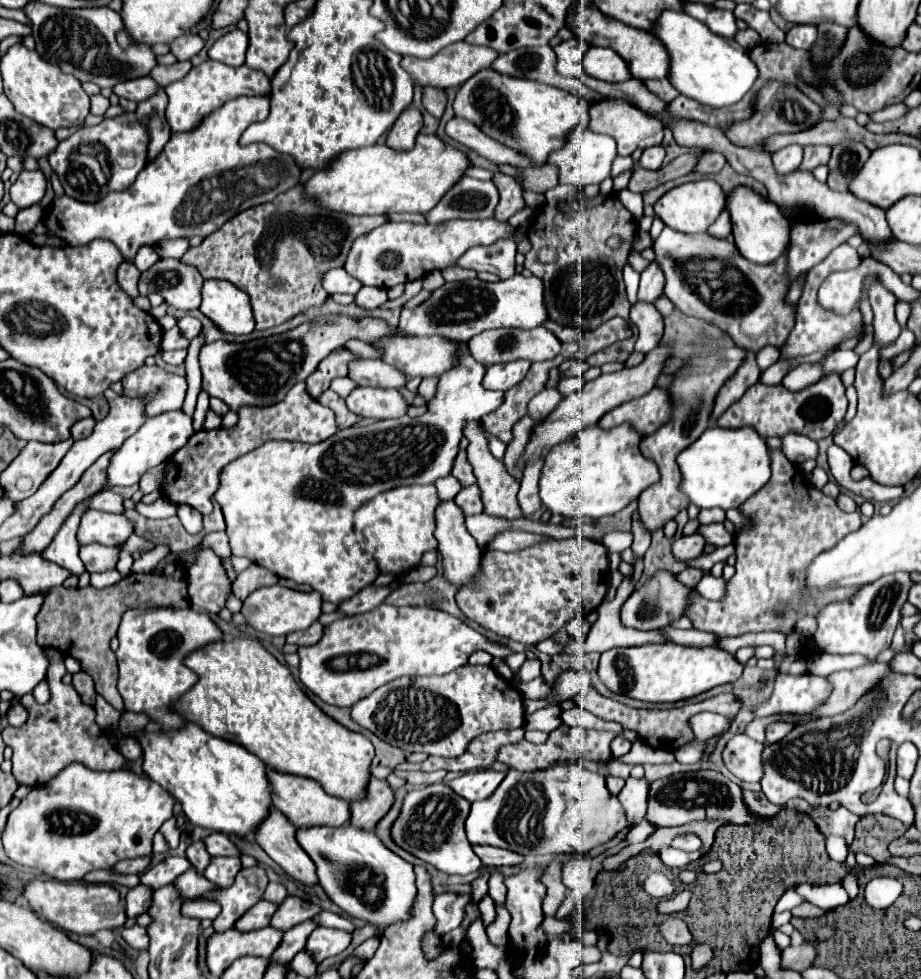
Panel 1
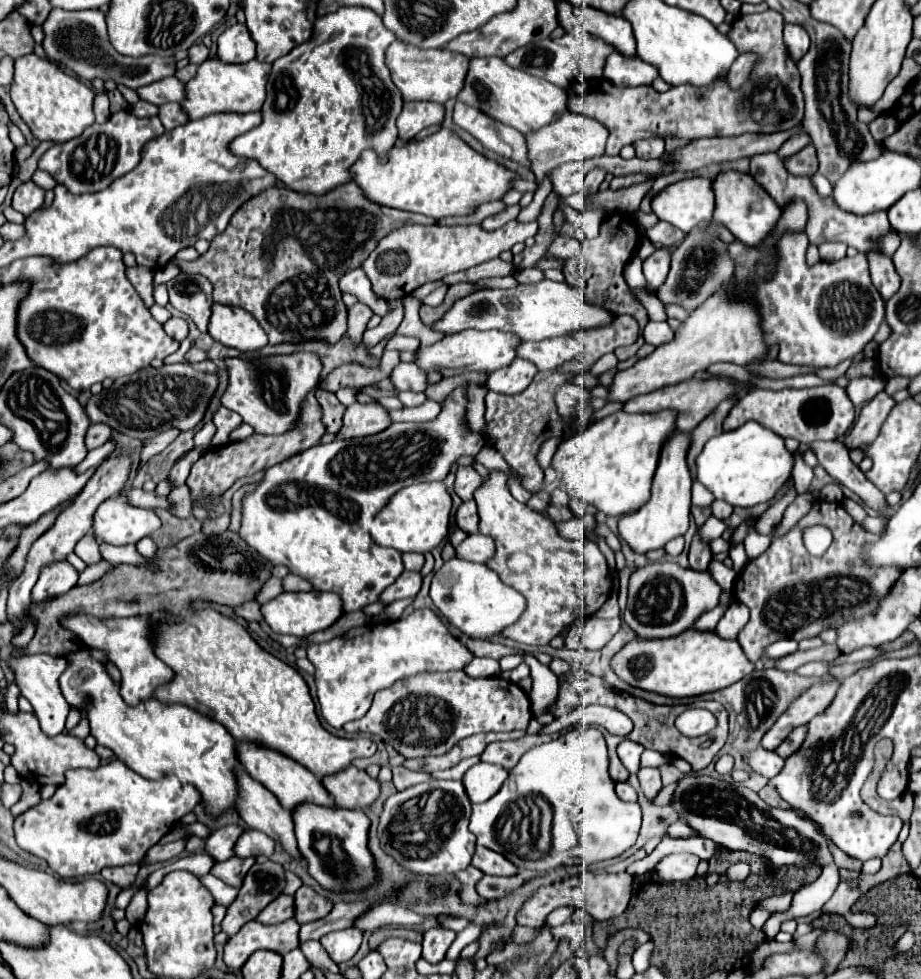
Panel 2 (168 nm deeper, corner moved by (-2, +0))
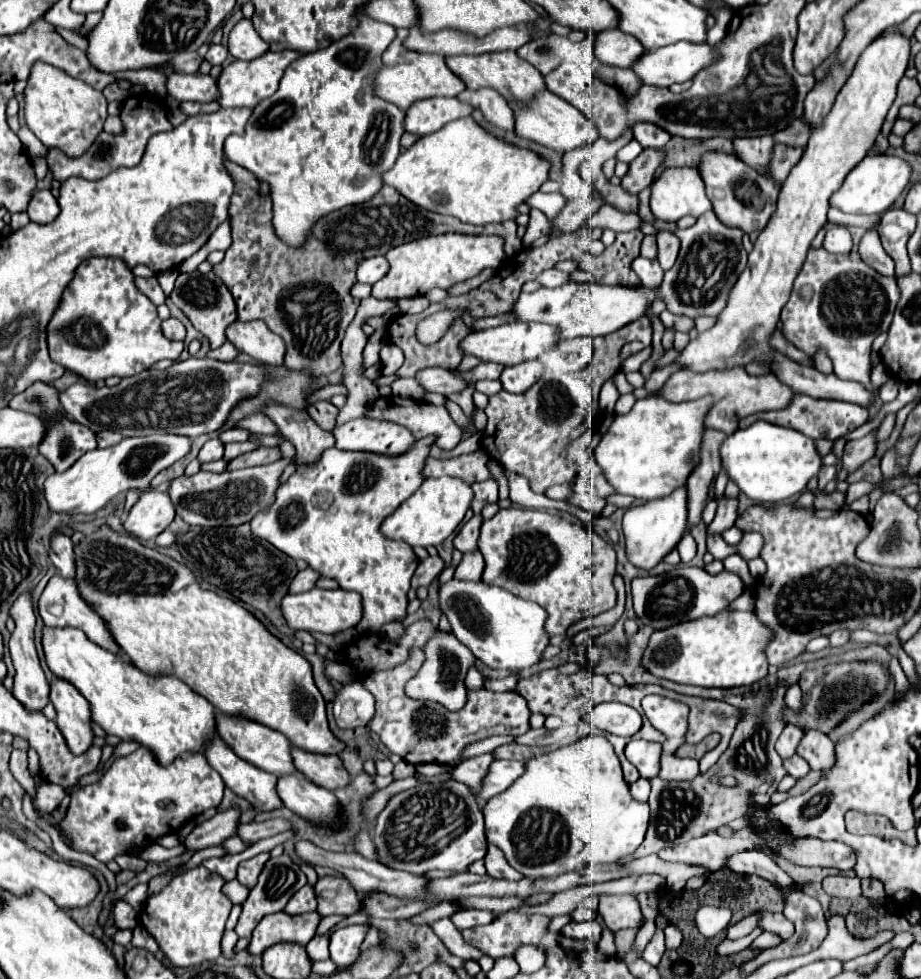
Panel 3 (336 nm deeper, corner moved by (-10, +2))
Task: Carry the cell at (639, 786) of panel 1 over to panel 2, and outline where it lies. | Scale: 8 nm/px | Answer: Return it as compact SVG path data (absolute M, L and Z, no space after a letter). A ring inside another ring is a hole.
M640 769L636 775L638 775L638 781L640 781L642 793L648 799L654 799L660 793L660 773L658 773L658 769Z

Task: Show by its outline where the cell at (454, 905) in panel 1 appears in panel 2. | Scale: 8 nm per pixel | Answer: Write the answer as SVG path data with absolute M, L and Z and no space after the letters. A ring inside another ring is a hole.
M434 927L434 929L428 929L424 933L424 941L422 941L422 957L430 963L438 963L444 959L450 943L454 941L454 935L456 931L448 929L448 927Z

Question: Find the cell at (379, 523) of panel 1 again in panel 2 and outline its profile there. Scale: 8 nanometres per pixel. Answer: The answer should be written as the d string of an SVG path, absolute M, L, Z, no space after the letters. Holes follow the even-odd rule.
M444 483L410 485L398 491L386 507L376 515L376 543L392 547L402 553L428 553L444 541L448 535L448 521L452 511L452 499Z

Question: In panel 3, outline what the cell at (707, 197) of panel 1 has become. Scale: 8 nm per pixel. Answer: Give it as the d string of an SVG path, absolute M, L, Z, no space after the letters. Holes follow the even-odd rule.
M668 167L650 189L650 209L662 221L678 221L684 215L700 217L712 209L704 181L694 167Z

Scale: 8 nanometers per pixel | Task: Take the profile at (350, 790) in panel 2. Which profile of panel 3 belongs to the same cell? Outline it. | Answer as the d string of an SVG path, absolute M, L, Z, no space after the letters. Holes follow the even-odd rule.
M292 747L292 763L298 773L302 773L312 783L316 783L328 791L346 787L350 783L350 775L342 767L342 761L338 759L338 755L308 753L304 749Z

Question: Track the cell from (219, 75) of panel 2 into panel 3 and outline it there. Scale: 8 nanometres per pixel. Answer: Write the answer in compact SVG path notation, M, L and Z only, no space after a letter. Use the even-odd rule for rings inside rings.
M266 51L264 55L252 59L252 61L234 61L228 67L224 67L222 75L218 77L218 89L220 89L220 99L218 103L222 107L250 107L254 109L254 105L258 105L258 101L274 95L278 81L282 79L284 69L294 63L294 59L300 59L302 53L300 51Z

